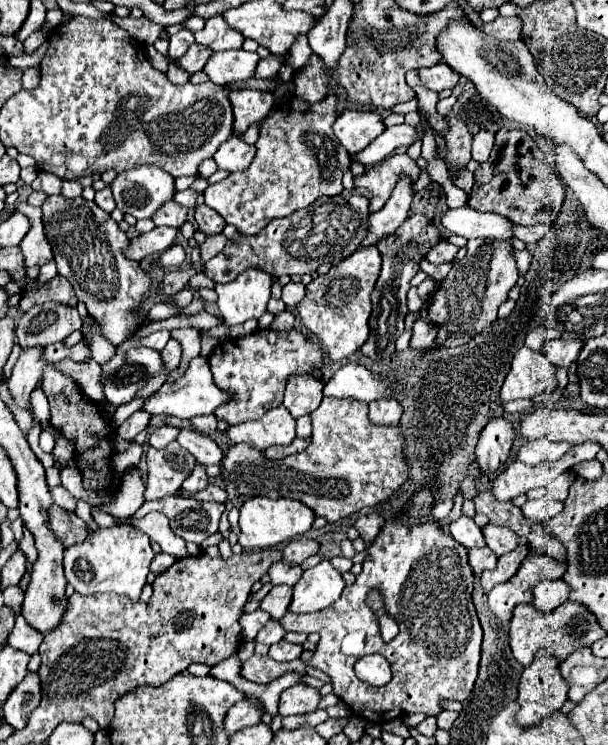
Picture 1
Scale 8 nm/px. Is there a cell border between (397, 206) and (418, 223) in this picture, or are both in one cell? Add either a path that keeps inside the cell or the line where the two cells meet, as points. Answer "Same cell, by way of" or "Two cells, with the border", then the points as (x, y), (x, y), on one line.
Two cells, with the border (375, 246), (380, 239), (385, 238), (389, 234), (394, 234), (394, 231), (397, 231), (398, 227), (409, 217), (409, 214)

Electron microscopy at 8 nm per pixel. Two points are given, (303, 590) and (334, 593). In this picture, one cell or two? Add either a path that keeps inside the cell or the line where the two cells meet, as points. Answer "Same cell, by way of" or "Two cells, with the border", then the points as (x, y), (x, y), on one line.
Same cell, by way of (318, 587)

